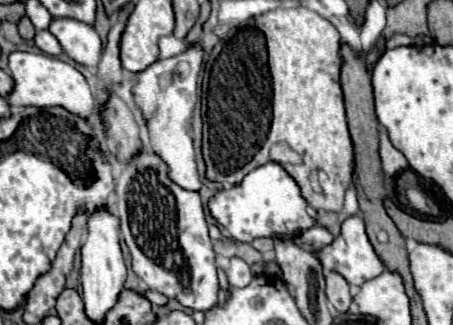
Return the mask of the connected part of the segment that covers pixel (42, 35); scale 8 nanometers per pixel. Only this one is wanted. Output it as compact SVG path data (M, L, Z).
M36 30L34 44L36 44L44 54L50 54L50 56L58 56L58 54L62 52L58 40L56 40L48 30Z

